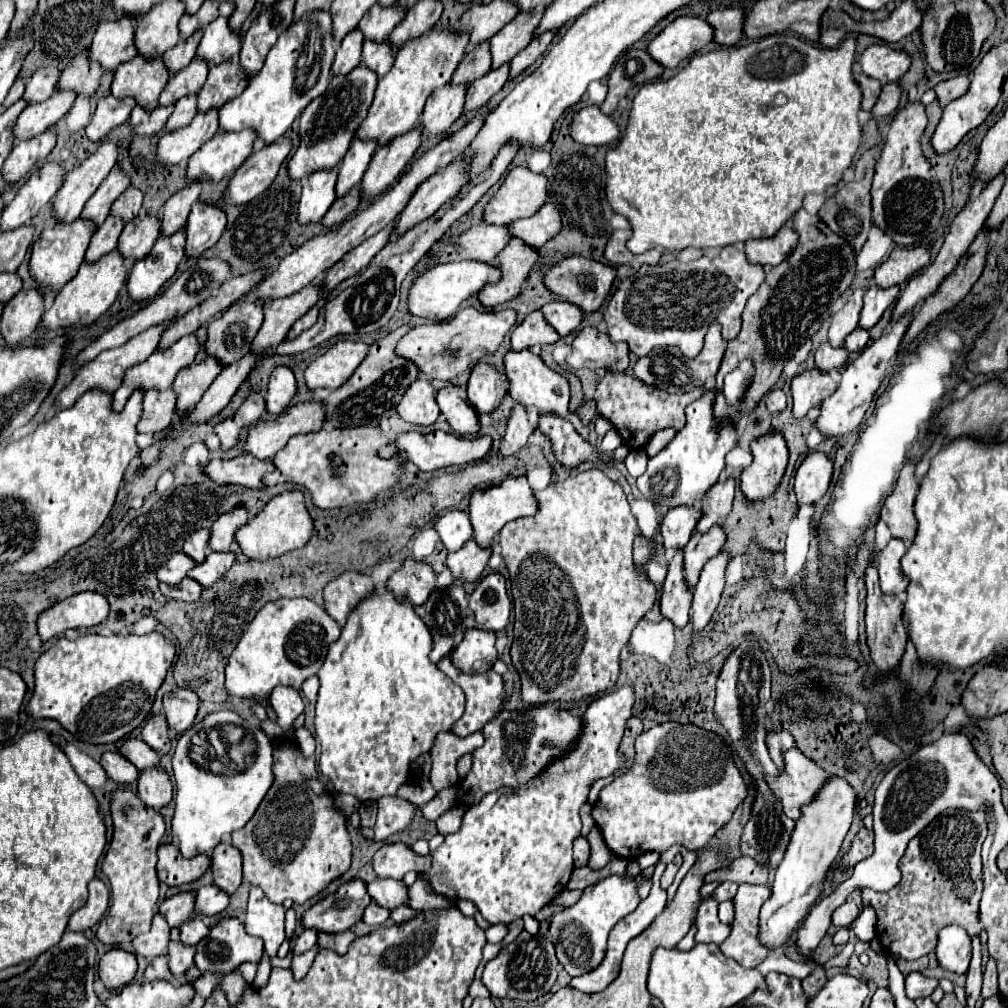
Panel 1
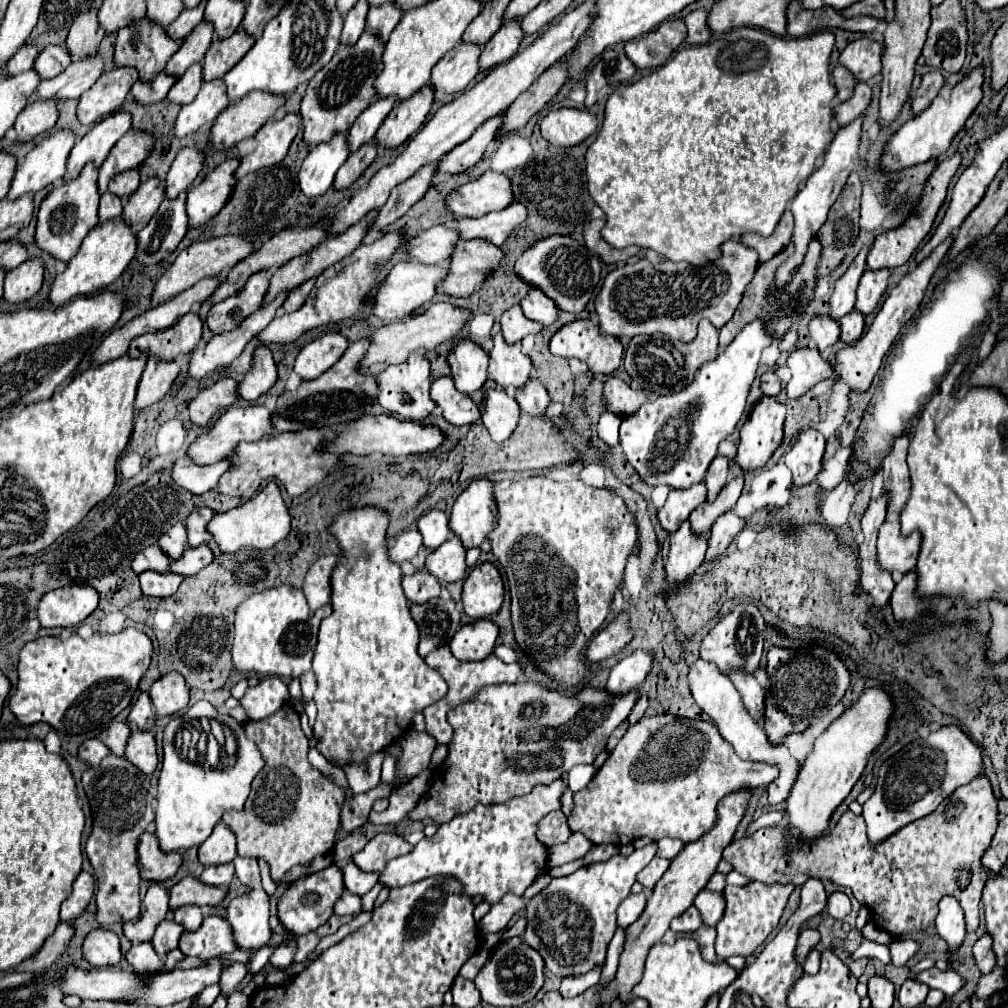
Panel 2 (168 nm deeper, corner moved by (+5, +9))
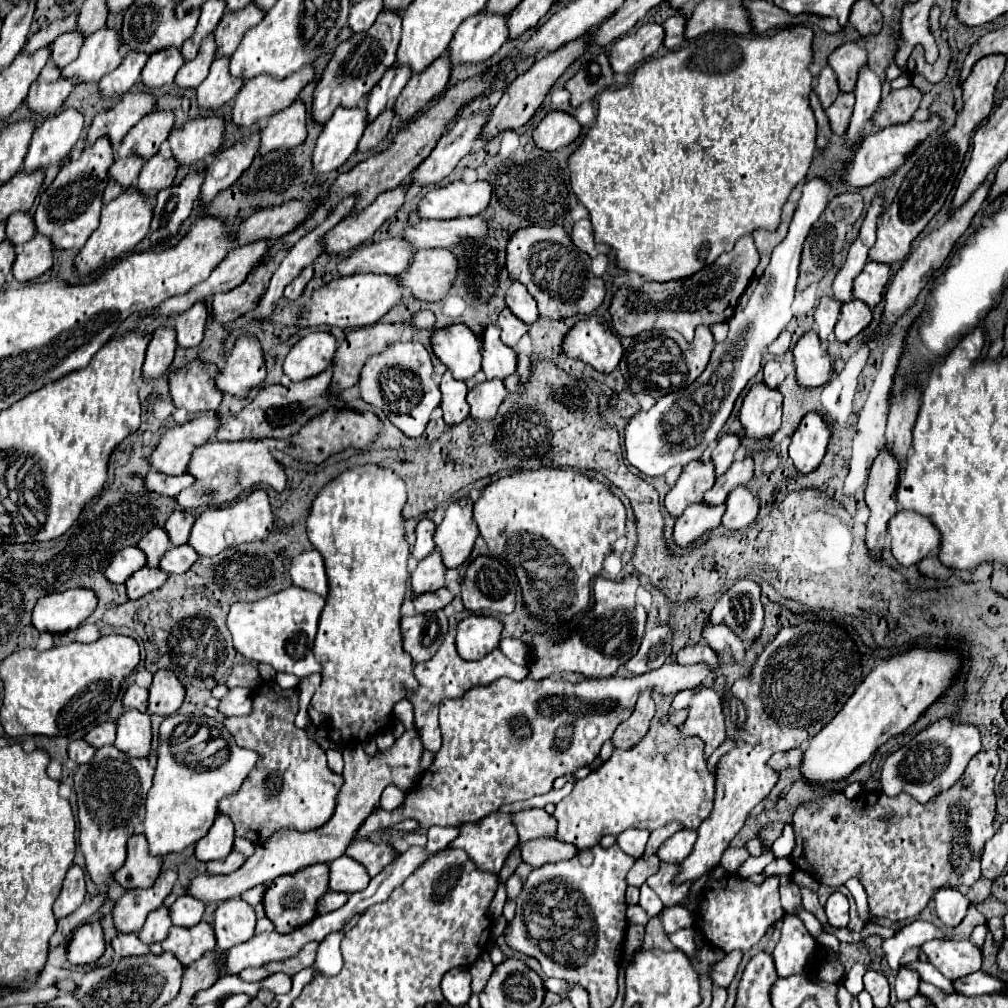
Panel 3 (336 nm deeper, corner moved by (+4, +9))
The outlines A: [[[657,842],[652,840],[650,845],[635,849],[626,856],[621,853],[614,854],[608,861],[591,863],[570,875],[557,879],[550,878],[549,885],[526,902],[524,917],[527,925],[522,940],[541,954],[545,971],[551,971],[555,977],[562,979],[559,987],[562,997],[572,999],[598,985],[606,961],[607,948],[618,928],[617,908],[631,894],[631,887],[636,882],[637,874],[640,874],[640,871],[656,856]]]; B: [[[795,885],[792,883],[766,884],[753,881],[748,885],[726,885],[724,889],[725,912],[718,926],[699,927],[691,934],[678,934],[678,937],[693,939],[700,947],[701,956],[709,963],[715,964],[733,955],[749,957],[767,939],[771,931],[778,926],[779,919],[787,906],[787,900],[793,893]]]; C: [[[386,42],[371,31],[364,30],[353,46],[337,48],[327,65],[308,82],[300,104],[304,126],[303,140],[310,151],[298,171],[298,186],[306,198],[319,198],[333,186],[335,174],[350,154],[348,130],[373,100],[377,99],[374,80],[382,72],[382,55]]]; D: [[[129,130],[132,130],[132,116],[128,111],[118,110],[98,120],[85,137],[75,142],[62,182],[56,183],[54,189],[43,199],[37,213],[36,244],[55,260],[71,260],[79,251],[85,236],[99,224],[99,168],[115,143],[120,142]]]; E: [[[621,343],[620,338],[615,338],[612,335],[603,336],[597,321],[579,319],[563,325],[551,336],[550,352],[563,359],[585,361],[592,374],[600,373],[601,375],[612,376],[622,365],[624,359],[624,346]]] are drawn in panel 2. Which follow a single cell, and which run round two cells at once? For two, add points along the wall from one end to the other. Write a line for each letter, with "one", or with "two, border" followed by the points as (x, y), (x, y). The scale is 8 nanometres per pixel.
A: two, border (601, 968), (593, 967), (586, 973), (565, 976), (562, 979)
B: two, border (716, 927), (713, 945), (714, 951), (720, 959)
C: two, border (347, 132), (336, 132), (327, 141), (319, 142), (310, 148)
D: two, border (98, 168), (91, 161), (88, 161), (80, 169), (76, 177), (63, 180)
E: one

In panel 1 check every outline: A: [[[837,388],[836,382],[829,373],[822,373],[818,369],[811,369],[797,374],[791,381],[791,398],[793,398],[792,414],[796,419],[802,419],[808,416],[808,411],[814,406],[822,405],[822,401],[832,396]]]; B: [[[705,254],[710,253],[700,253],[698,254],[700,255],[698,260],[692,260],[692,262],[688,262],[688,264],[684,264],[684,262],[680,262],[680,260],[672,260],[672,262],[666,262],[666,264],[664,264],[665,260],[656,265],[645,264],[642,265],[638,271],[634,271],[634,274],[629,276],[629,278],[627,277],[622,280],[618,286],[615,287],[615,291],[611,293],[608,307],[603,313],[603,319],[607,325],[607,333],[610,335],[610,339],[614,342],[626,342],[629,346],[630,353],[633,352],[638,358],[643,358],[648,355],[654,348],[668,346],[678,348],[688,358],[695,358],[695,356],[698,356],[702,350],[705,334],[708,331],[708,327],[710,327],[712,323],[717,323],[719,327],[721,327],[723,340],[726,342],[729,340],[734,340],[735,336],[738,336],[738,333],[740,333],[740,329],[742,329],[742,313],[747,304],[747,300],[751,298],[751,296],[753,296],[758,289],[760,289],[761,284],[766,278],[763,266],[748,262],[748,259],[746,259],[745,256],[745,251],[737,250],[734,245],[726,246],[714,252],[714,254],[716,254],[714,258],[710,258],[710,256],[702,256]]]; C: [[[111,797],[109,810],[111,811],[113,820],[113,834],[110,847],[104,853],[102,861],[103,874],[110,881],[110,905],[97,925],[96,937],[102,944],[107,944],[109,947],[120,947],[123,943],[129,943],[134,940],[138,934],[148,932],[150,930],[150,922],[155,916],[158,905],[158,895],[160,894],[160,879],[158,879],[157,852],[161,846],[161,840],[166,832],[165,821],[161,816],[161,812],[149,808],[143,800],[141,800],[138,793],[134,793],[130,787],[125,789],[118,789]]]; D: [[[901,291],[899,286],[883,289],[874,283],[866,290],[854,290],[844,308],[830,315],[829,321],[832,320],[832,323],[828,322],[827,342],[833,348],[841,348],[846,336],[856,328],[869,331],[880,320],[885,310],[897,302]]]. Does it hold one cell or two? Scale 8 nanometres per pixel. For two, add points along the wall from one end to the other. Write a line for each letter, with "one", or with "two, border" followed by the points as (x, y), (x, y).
A: one
B: one
C: one
D: two, border (865, 290), (858, 320), (859, 326)

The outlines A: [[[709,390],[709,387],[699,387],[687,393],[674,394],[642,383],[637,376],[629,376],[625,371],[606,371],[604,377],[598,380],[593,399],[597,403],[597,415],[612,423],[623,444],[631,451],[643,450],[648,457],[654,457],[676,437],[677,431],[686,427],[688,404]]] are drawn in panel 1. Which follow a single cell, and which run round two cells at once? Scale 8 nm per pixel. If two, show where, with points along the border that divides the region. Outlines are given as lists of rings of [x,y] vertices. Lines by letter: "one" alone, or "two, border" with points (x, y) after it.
A: two, border (677, 430), (674, 427), (670, 427), (656, 431), (641, 449)

